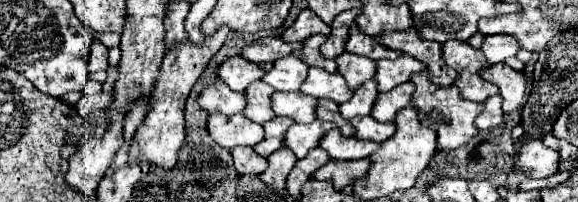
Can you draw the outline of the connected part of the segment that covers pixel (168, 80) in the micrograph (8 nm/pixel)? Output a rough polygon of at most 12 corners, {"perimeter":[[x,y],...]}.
{"perimeter":[[226,26],[204,44],[176,42],[136,134],[136,158],[174,168],[184,104]]}

